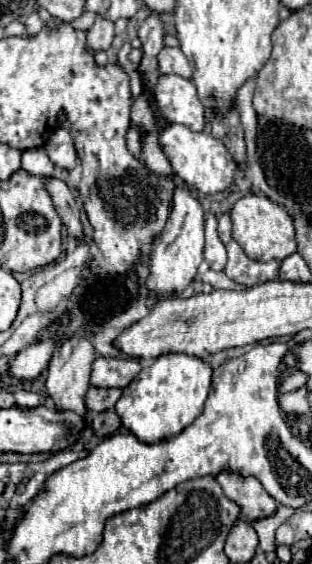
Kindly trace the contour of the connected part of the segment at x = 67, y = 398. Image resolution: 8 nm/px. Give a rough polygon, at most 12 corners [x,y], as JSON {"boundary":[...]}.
{"boundary":[[71,337],[51,359],[45,389],[57,411],[87,419],[87,337]]}

